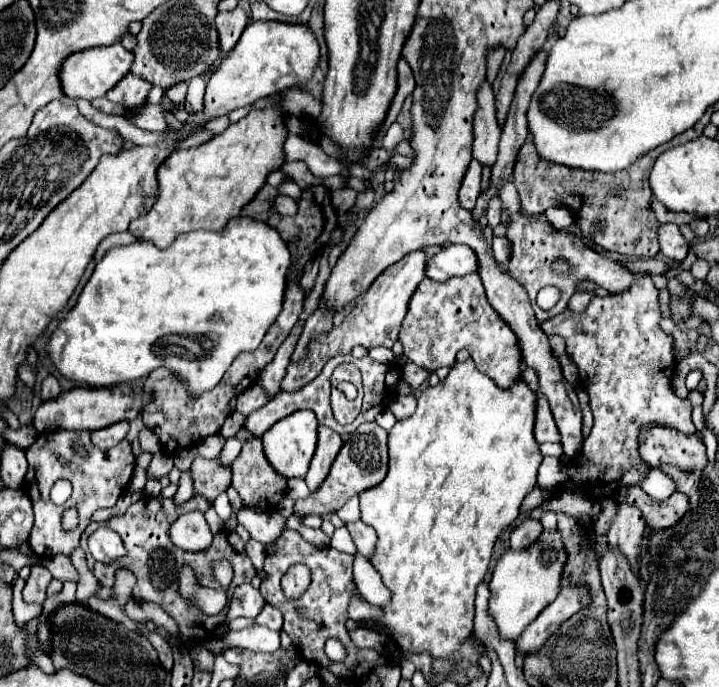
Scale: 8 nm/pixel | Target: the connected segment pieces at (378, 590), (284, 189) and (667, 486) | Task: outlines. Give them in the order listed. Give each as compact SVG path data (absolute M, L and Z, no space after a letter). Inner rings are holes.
M358 554L354 560L354 580L356 580L360 594L370 604L386 606L392 600L392 592L384 586L376 568L370 564L370 560L366 560L364 556L358 556Z
M289 180L279 185L277 189L280 194L290 196L291 198L294 198L296 202L298 202L302 193L300 187L294 181Z
M652 468L652 470L648 472L648 476L646 476L646 480L642 482L640 488L642 488L652 500L666 500L666 498L670 498L672 492L676 490L676 488L674 488L674 482L672 482L666 474L662 474L658 468Z

